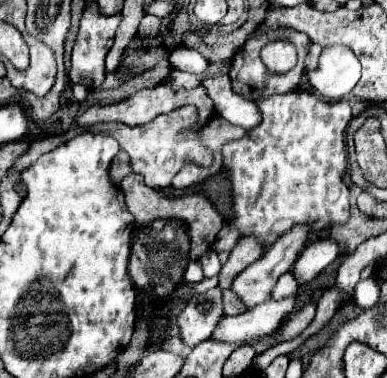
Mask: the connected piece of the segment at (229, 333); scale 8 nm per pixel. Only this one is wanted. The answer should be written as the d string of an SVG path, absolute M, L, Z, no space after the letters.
M293 295L281 301L271 299L241 315L223 315L219 319L219 325L215 327L215 333L211 335L211 341L223 341L233 345L259 341L259 337L271 335L281 325L285 315L293 311L295 303L297 301Z

